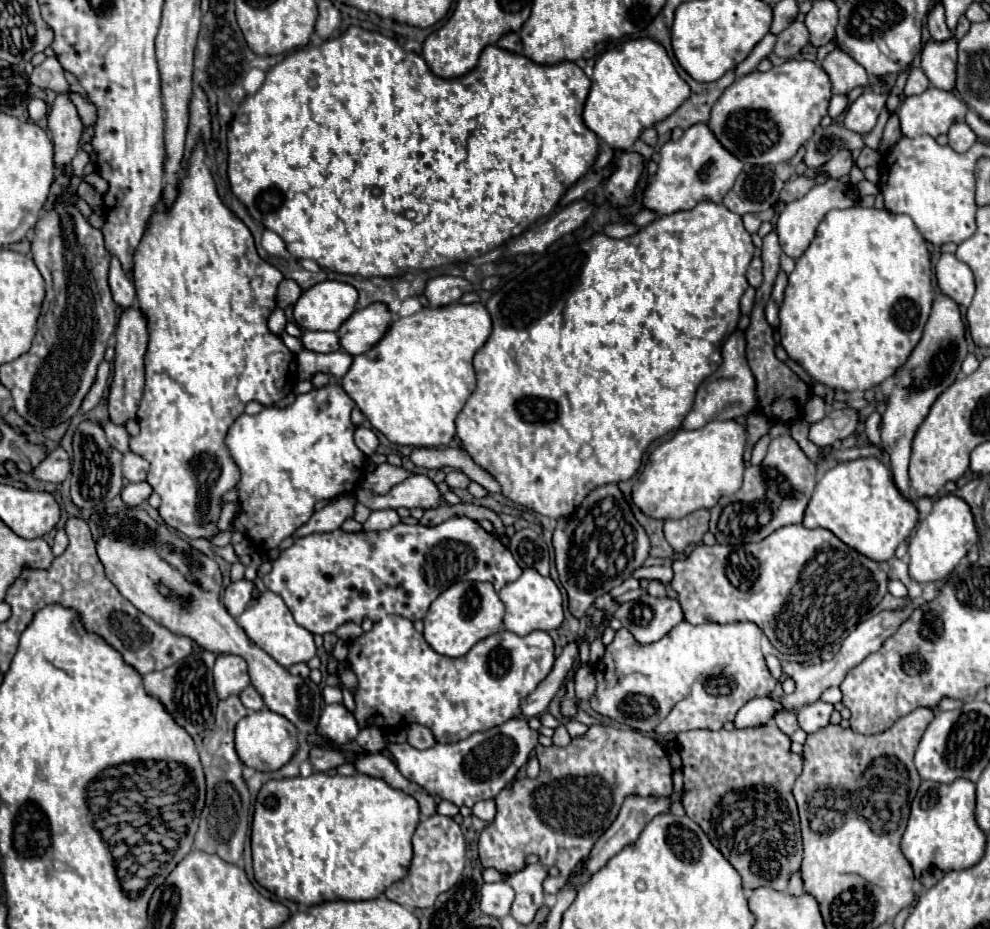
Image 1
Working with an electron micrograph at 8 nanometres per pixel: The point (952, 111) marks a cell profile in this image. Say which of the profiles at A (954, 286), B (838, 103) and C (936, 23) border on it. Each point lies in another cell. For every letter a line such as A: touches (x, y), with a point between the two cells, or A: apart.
A: apart
B: apart
C: apart

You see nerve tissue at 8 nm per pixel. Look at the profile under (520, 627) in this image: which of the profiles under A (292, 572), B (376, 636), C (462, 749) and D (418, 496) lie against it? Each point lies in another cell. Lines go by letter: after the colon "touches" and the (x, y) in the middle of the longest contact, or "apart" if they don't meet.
A: touches (511, 581)
B: touches (527, 634)
C: apart
D: apart

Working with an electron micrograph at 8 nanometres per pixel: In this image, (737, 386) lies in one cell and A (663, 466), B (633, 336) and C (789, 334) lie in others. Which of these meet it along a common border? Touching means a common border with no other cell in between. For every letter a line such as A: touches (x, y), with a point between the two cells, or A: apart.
A: touches (706, 423)
B: touches (708, 375)
C: apart

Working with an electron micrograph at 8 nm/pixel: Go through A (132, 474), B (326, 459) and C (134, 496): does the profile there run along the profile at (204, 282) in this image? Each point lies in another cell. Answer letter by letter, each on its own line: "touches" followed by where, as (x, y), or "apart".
A: touches (145, 459)
B: touches (229, 450)
C: touches (150, 485)

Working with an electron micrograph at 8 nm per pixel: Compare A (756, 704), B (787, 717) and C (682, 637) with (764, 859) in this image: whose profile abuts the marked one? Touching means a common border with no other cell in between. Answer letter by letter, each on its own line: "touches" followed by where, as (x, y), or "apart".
A: touches (753, 726)
B: touches (780, 729)
C: touches (697, 729)

